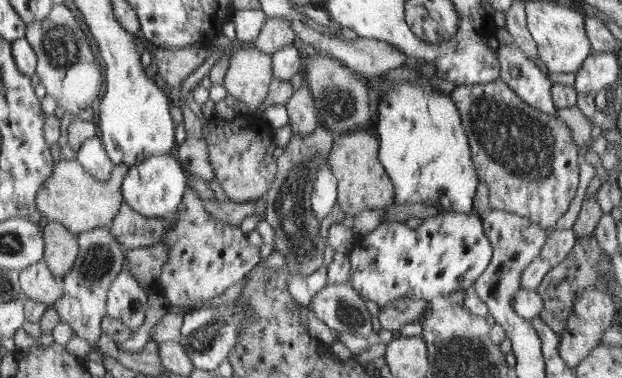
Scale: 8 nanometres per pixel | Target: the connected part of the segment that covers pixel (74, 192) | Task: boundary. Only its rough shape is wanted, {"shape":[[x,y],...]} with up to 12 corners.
{"shape":[[61,158],[37,195],[44,221],[74,234],[110,226],[129,168],[98,179]]}

